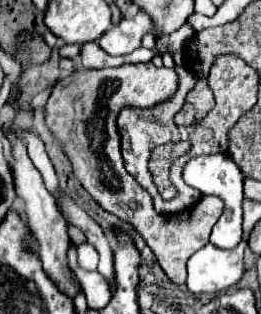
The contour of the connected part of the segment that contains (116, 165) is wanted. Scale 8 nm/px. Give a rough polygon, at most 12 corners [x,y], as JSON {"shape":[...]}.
{"shape":[[153,63],[77,69],[45,121],[75,177],[185,283],[223,201],[159,215],[125,171],[117,117],[179,87]]}

